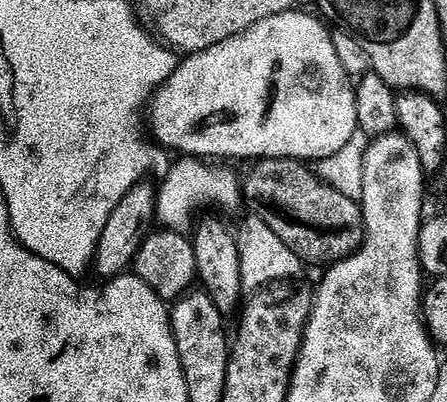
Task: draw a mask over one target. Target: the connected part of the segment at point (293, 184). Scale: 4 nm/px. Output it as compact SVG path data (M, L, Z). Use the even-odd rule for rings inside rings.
M263 158L250 174L250 179L244 182L244 194L257 203L264 198L268 202L276 202L278 212L284 214L284 220L292 216L292 206L306 206L310 215L295 213L293 218L296 228L305 228L306 232L314 232L316 236L332 242L331 228L337 227L339 231L354 232L362 226L362 212L357 205L351 204L352 200L340 191L323 182L313 169L310 170L305 161L292 158ZM338 225L338 226L334 226ZM332 226L332 227L329 227Z

